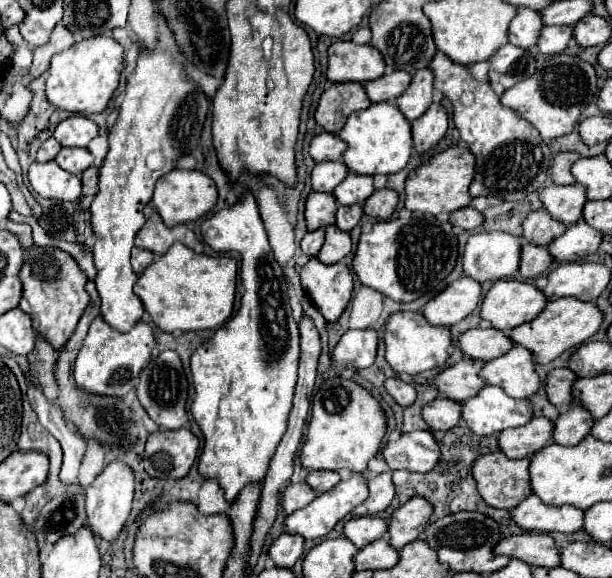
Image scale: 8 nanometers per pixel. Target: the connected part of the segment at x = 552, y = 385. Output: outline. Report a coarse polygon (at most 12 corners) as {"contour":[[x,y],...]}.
{"contour":[[555,368],[545,378],[551,404],[573,402],[571,386],[577,376]]}

